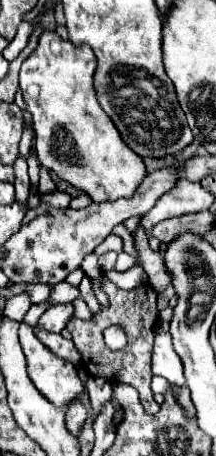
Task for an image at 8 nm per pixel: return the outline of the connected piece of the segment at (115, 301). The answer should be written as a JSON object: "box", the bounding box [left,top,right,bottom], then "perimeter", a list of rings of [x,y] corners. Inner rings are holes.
{"box":[69,279,159,413],"perimeter":[[[103,279],[103,291],[109,295],[109,307],[95,315],[93,321],[81,321],[77,317],[73,317],[73,323],[69,323],[69,333],[73,337],[73,343],[77,347],[77,351],[81,353],[81,359],[87,367],[87,371],[93,377],[103,377],[103,379],[111,379],[117,383],[125,383],[137,389],[141,405],[147,413],[157,413],[159,405],[153,399],[153,391],[149,387],[151,383],[151,355],[153,355],[153,327],[157,323],[157,293],[151,285],[141,285],[137,289],[131,291],[123,291],[119,287],[115,287],[113,283],[109,283],[107,279]],[[111,325],[119,325],[125,335],[127,335],[127,345],[119,351],[111,351],[105,341],[103,341],[103,329],[111,327]]]}

